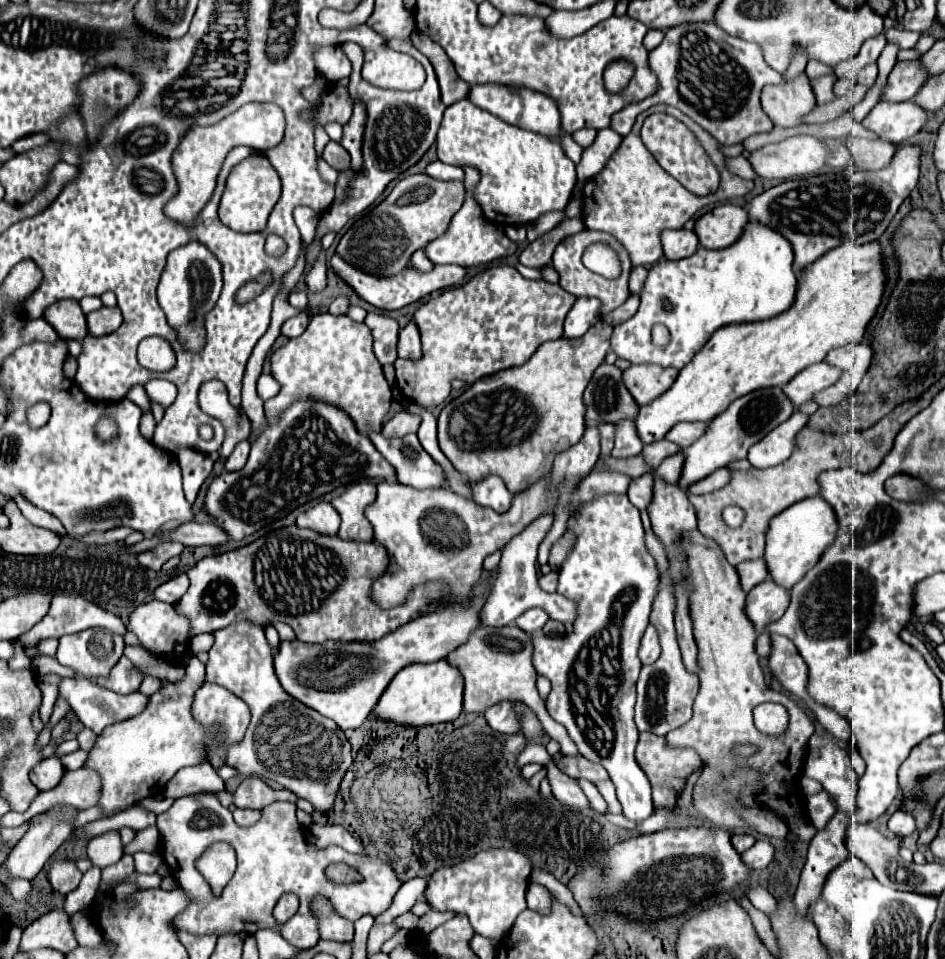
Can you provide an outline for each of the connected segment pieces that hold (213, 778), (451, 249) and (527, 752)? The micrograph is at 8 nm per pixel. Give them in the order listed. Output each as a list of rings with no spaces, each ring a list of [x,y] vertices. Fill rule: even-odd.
[[[204,760],[199,766],[193,768],[183,768],[177,772],[165,786],[165,796],[167,798],[179,798],[187,794],[197,794],[203,790],[213,790],[221,792],[225,790],[225,782],[217,776],[213,766],[209,761]]]
[[[463,168],[465,170],[465,188],[467,188],[467,198],[463,208],[453,216],[447,232],[439,238],[435,238],[433,242],[429,242],[423,250],[427,254],[427,258],[433,264],[457,264],[463,268],[469,266],[479,266],[479,264],[487,264],[493,262],[497,258],[503,258],[507,254],[515,254],[515,242],[507,238],[507,234],[499,228],[495,228],[491,222],[485,220],[483,212],[479,210],[479,204],[473,200],[471,192],[475,188],[475,182],[479,182],[479,172],[475,168]]]
[[[529,742],[527,748],[519,754],[519,766],[527,762],[549,762],[549,754],[541,742]]]

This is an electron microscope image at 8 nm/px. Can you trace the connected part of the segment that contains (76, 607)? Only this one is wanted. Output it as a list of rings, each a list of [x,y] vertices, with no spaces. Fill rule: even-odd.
[[[57,594],[53,600],[51,600],[51,608],[47,612],[47,616],[37,622],[23,638],[19,638],[19,642],[27,648],[27,646],[35,646],[39,644],[39,640],[43,638],[61,638],[65,634],[75,634],[75,632],[83,632],[87,628],[105,628],[109,632],[115,632],[115,634],[125,634],[125,624],[121,622],[119,616],[103,610],[101,606],[97,606],[95,602],[89,602],[85,600],[83,596],[65,596],[65,594]]]

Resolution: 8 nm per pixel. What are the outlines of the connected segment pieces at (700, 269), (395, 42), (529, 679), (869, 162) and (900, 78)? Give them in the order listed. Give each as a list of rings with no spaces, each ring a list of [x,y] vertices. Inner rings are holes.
[[[747,222],[743,228],[743,234],[739,236],[739,242],[729,248],[721,250],[707,250],[699,248],[693,256],[683,260],[667,260],[661,258],[649,268],[647,280],[641,288],[641,304],[633,318],[621,322],[615,326],[611,334],[611,350],[619,356],[629,360],[631,364],[661,364],[661,366],[673,366],[681,370],[711,338],[711,334],[727,324],[735,322],[757,322],[767,320],[783,310],[787,310],[795,298],[797,278],[793,274],[793,250],[787,238],[783,234],[775,232],[773,228],[759,224],[759,222]],[[653,324],[663,324],[671,332],[671,342],[665,348],[657,348],[651,342],[651,328]]]
[[[391,38],[391,48],[399,50],[399,52],[407,52],[417,62],[421,62],[423,68],[425,68],[427,80],[425,80],[423,88],[413,90],[413,92],[383,90],[383,88],[371,86],[369,82],[365,82],[361,78],[363,48],[359,44],[355,44],[355,42],[345,42],[345,44],[341,44],[341,48],[343,48],[343,52],[347,54],[347,58],[353,64],[353,72],[351,72],[349,86],[347,86],[349,96],[353,100],[359,100],[367,110],[367,124],[365,124],[365,134],[363,134],[363,168],[361,168],[359,174],[355,174],[351,178],[351,182],[347,186],[347,198],[341,200],[341,202],[333,202],[329,206],[329,210],[323,212],[323,216],[319,220],[319,226],[317,226],[315,240],[321,240],[329,232],[339,232],[349,218],[357,216],[367,206],[371,206],[383,194],[383,190],[387,188],[387,184],[391,180],[395,180],[407,168],[417,164],[419,158],[435,142],[439,124],[441,124],[441,116],[443,116],[443,110],[445,110],[445,104],[441,102],[441,96],[439,96],[439,84],[437,84],[435,70],[431,66],[431,62],[427,60],[427,56],[423,56],[413,46],[411,40]]]
[[[517,626],[505,628],[475,628],[469,634],[469,640],[455,648],[447,662],[455,666],[465,678],[465,692],[463,692],[463,710],[465,712],[485,712],[489,706],[501,700],[515,700],[521,698],[531,708],[541,714],[547,712],[545,702],[541,700],[535,688],[535,668],[531,662],[531,636],[519,630]]]
[[[845,138],[845,146],[851,150],[853,166],[857,170],[881,170],[891,162],[895,146],[887,140],[869,138]]]
[[[917,60],[897,62],[887,78],[881,100],[885,100],[885,102],[913,100],[913,96],[917,94],[917,90],[923,86],[925,80],[927,80],[927,72],[919,66]]]

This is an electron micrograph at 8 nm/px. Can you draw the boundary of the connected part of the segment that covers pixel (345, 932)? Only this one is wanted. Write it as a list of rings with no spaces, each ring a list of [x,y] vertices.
[[[317,896],[311,902],[311,912],[319,918],[319,938],[335,942],[351,942],[353,922],[337,914],[333,908],[325,908],[325,898]]]

